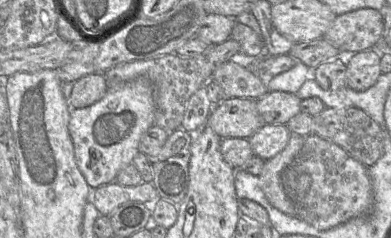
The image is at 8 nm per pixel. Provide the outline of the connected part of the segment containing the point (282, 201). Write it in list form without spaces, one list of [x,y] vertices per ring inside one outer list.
[[[291,134],[287,146],[276,156],[268,159],[260,173],[259,182],[270,204],[291,216],[296,216],[294,204],[282,185],[282,175],[304,145],[305,136]]]

